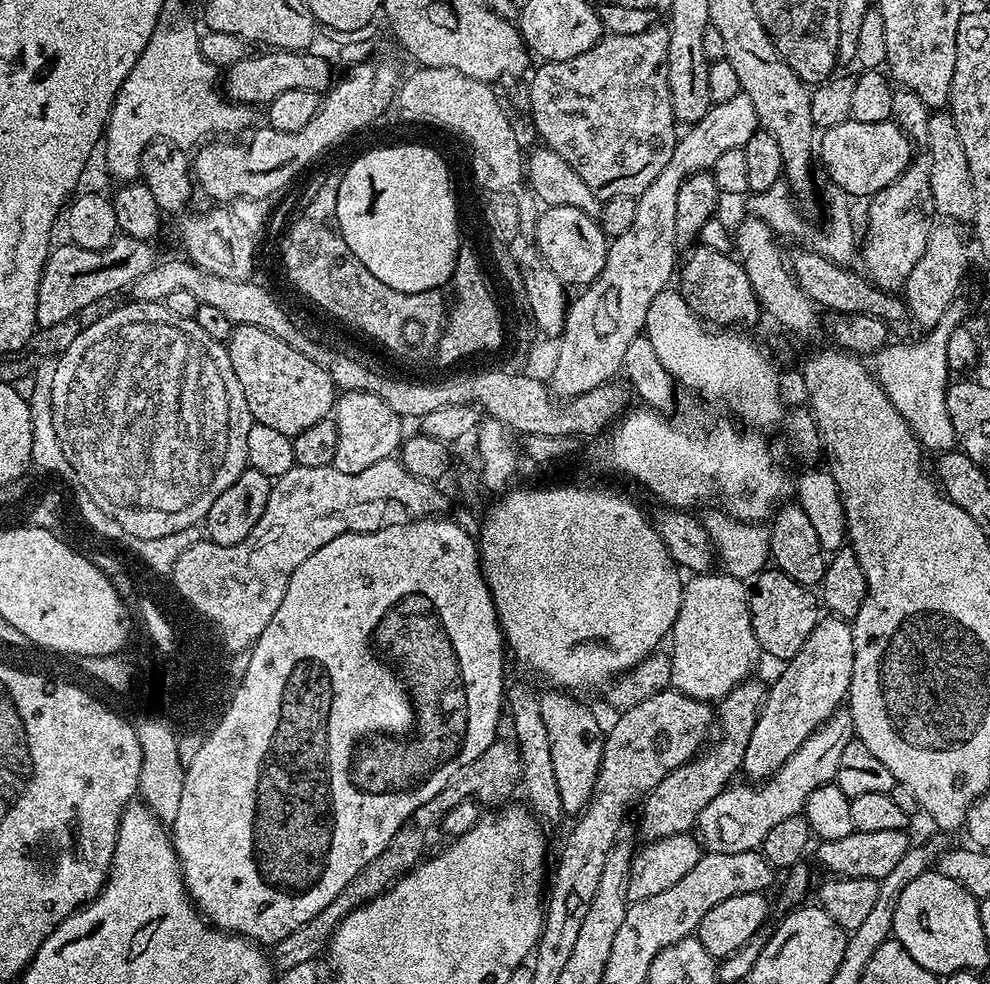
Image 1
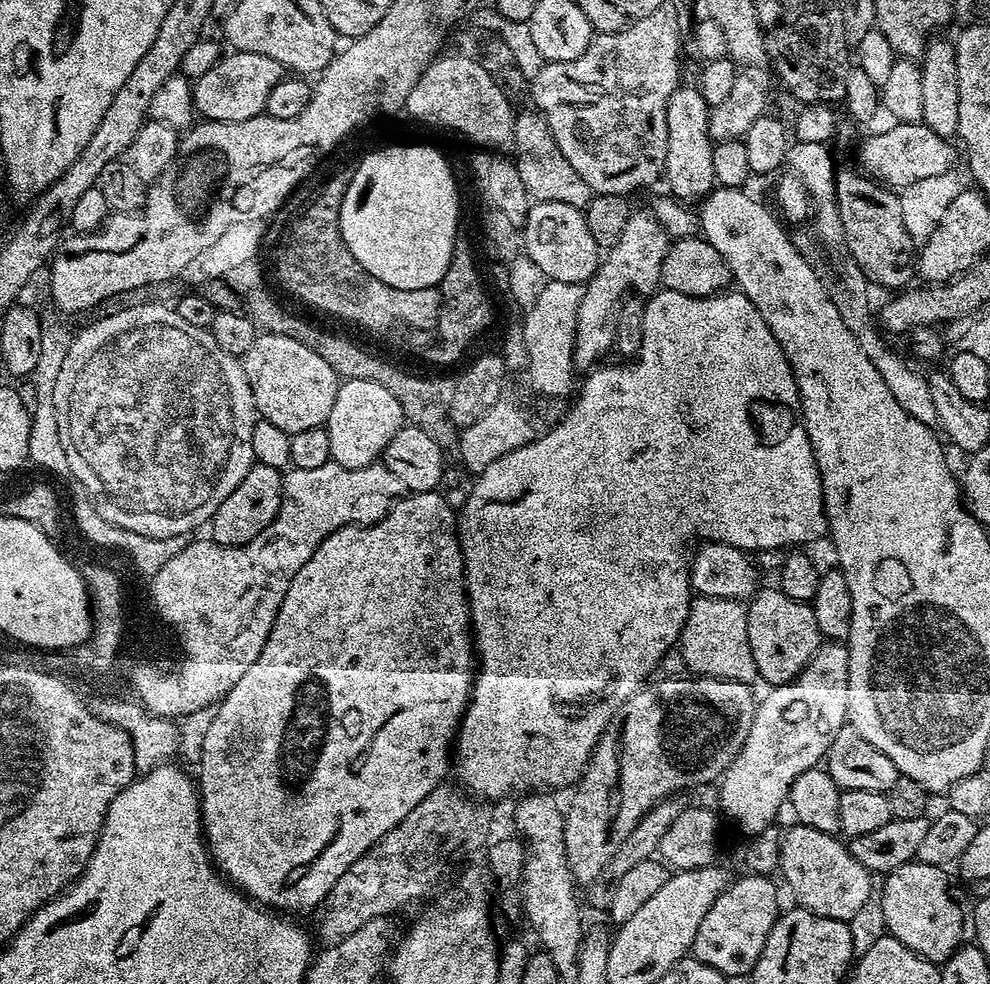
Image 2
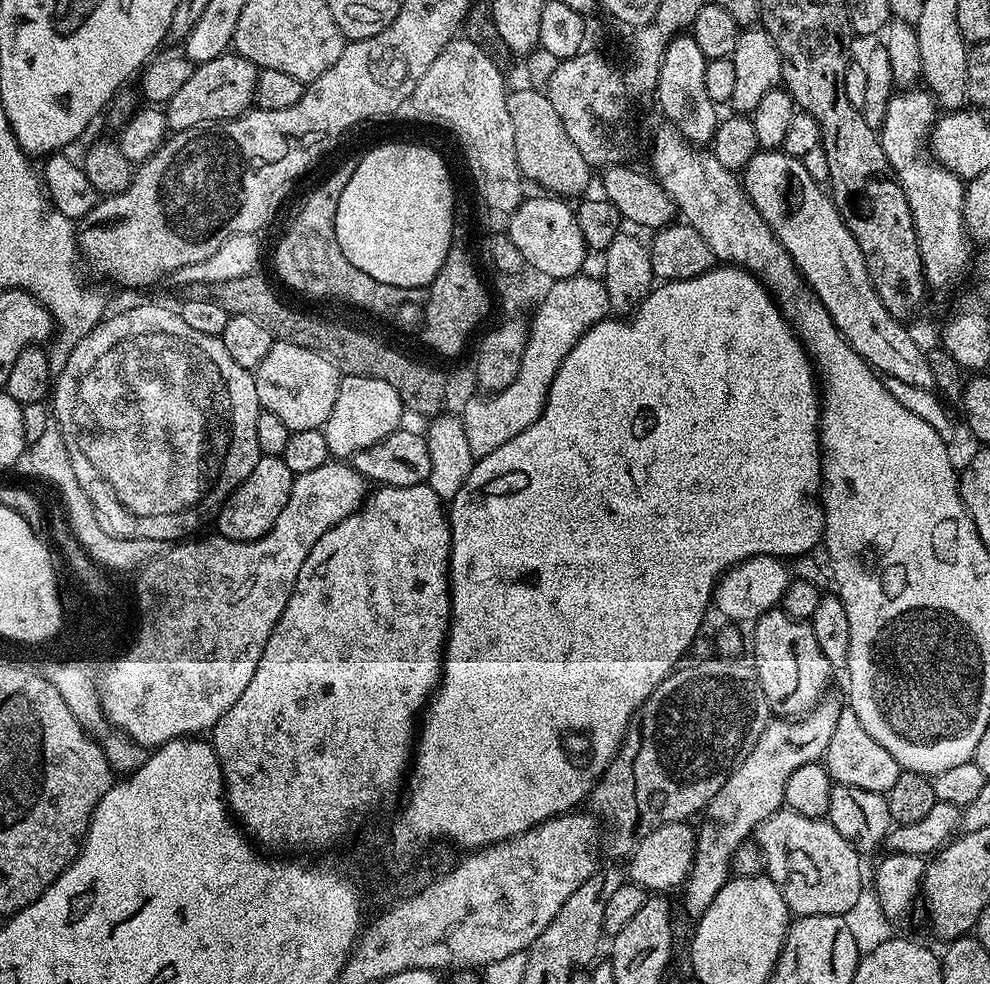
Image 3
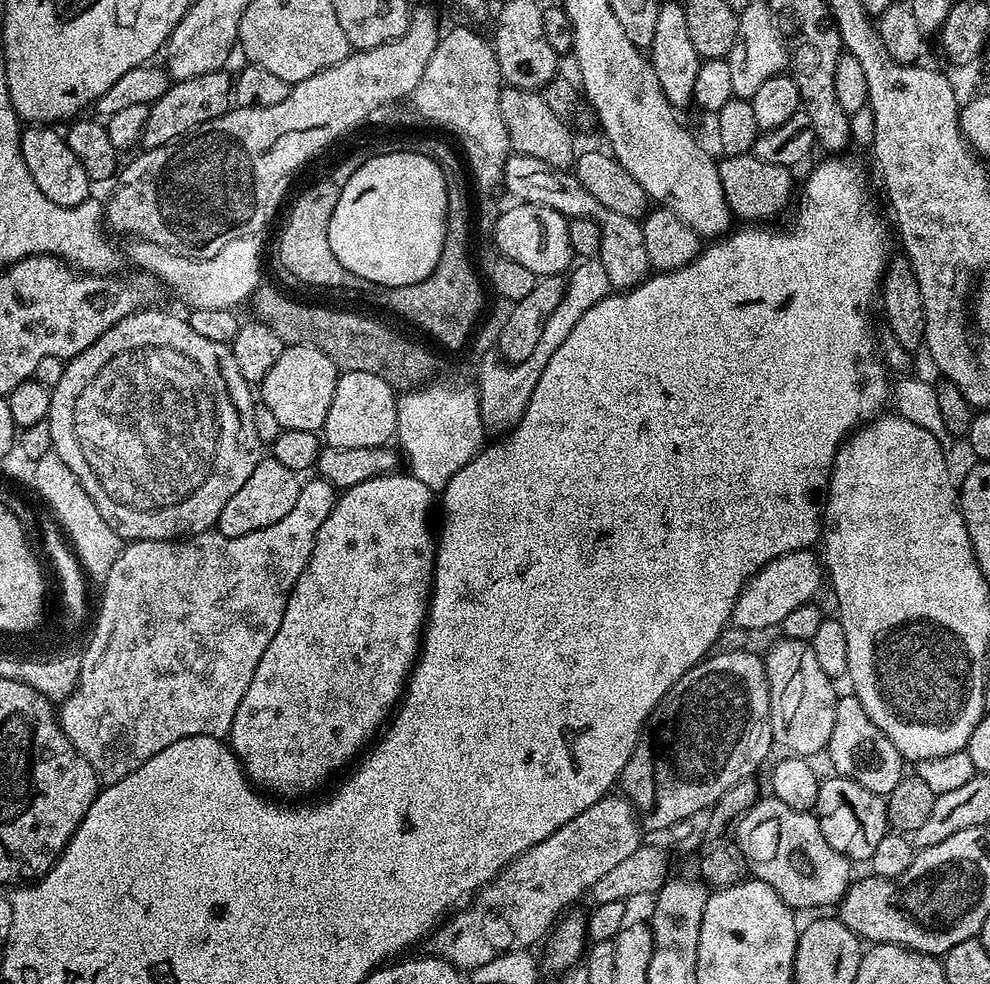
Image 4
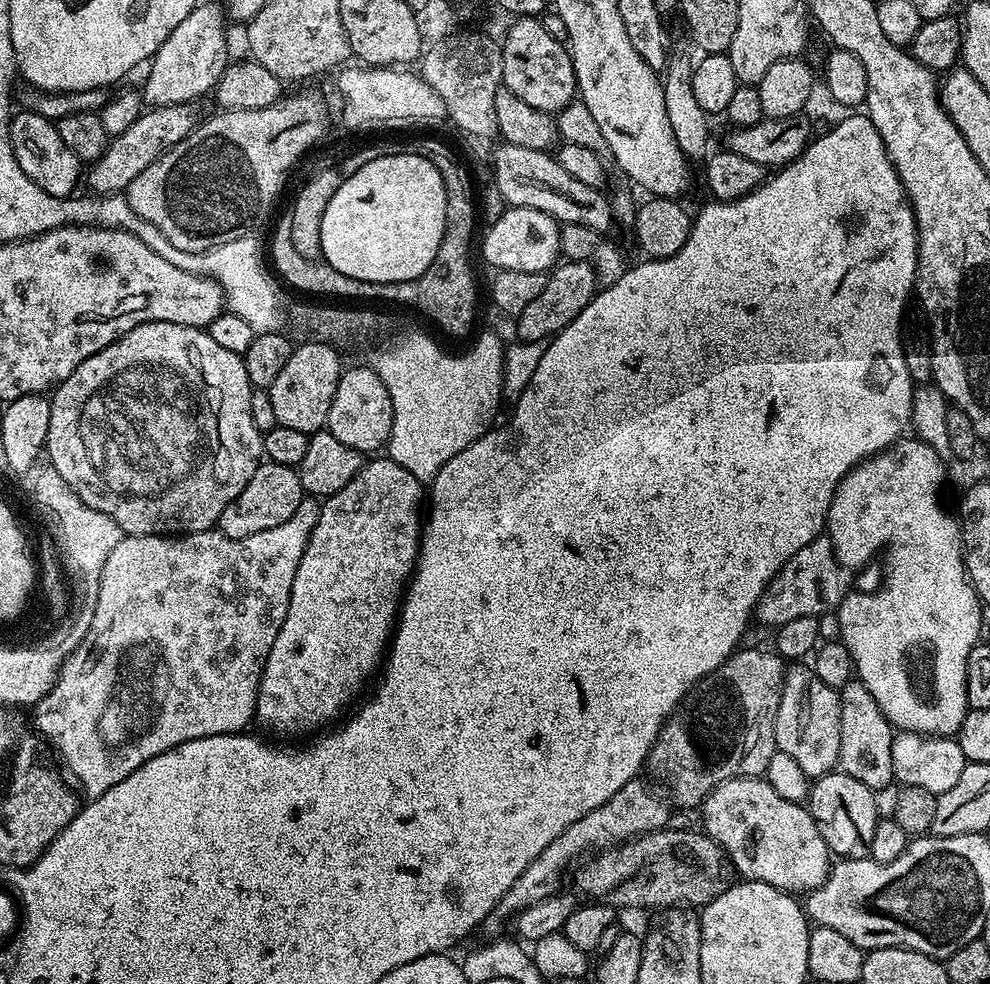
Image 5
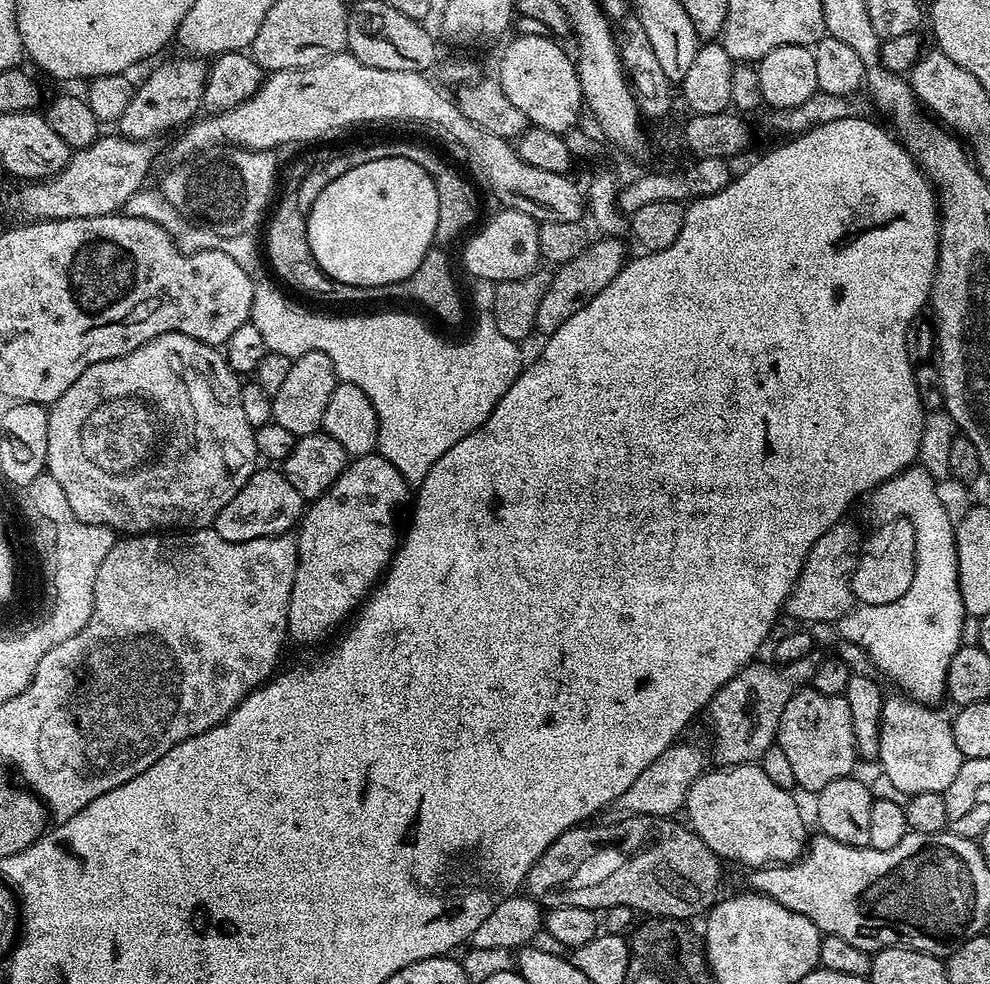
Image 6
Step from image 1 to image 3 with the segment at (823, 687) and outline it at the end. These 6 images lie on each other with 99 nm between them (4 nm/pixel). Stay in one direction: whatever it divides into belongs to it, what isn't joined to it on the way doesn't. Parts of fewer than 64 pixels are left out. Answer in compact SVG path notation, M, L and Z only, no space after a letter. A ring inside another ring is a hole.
M825 698L806 716L769 719L754 750L750 750L744 761L737 764L730 778L726 778L722 790L710 798L703 817L705 820L700 828L698 824L695 829L696 849L692 868L682 885L686 915L698 918L706 914L710 902L714 902L714 894L718 894L732 876L734 850L738 850L738 846L755 833L762 821L785 807L786 781L790 774L794 774L798 766L817 763L823 757L826 746L830 746L841 707L841 701Z

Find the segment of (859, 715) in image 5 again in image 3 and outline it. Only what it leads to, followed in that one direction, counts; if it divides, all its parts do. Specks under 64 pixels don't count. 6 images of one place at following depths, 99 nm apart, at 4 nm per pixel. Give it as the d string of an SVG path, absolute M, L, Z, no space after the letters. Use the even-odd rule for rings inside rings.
M851 706L841 707L838 714L838 722L834 725L834 734L830 737L830 746L826 746L822 757L822 763L828 769L828 777L833 784L845 784L846 786L858 786L858 790L870 790L886 794L894 782L898 782L902 771L900 763L885 750L878 746L870 734L858 722L858 714L854 714Z

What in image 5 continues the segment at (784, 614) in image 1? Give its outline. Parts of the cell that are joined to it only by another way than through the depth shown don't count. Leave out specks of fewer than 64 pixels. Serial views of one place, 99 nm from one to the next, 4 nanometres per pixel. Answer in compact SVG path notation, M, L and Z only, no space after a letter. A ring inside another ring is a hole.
M793 663L785 671L784 682L780 685L780 705L778 706L778 714L776 715L777 749L790 754L790 758L794 758L794 762L798 762L798 766L802 766L802 770L806 770L809 778L824 776L827 772L833 771L840 763L838 750L842 742L841 722L842 706L840 705L839 691L826 686L826 682L822 682L822 678L818 678L816 671L807 663Z

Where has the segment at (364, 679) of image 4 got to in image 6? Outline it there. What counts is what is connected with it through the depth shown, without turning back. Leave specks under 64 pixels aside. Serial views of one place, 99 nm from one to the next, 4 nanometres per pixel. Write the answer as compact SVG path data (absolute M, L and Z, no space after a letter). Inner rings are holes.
M379 454L357 456L351 461L351 463L349 463L348 467L345 468L343 474L328 487L328 491L323 492L315 503L313 503L311 507L303 513L302 523L299 525L299 528L301 527L300 536L298 535L298 543L296 546L296 573L294 574L292 593L290 594L290 602L288 603L287 635L291 637L291 639L293 636L293 638L300 644L312 644L315 640L322 639L327 632L334 631L344 619L347 621L349 617L351 617L353 613L361 607L362 601L365 597L367 597L369 593L377 587L378 581L385 575L385 573L387 573L394 559L394 553L398 548L398 536L396 540L396 519L400 516L400 507L402 507L407 500L409 503L410 492L408 496L408 491L410 491L408 481L404 479L402 474L398 474L396 467L391 464L386 457Z

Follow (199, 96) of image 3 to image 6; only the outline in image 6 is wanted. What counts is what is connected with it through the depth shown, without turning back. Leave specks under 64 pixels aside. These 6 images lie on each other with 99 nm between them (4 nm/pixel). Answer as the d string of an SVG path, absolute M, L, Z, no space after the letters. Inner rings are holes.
M119 134L101 135L90 146L75 149L68 165L46 180L24 182L8 196L8 208L20 218L32 220L65 220L98 218L119 213L135 192L149 183L157 145L150 140L127 140Z

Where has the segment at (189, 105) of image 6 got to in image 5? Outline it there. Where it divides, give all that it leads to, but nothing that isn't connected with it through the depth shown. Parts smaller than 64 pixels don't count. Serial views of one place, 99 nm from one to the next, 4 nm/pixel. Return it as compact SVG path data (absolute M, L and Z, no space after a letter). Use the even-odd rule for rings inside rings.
M200 2L194 10L190 10L190 14L186 14L186 18L182 18L182 22L178 22L178 27L171 32L170 38L166 38L166 42L162 42L162 46L158 46L158 50L147 65L148 77L144 80L144 88L142 87L145 105L165 108L175 104L191 104L199 101L201 99L199 96L204 96L207 92L209 95L215 89L218 78L222 78L230 62L228 32L224 29L224 20L226 21L226 12L221 5L219 8L216 4Z

